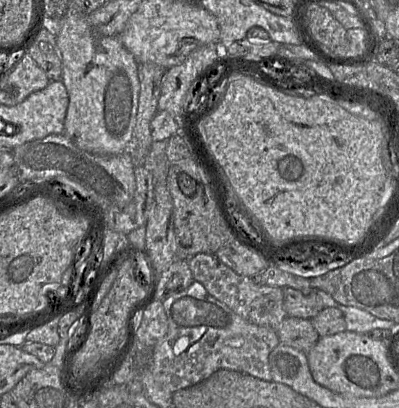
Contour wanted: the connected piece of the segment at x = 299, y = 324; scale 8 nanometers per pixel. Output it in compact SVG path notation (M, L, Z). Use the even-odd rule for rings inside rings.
M286 317L280 324L277 336L281 344L308 353L320 336L311 319Z

